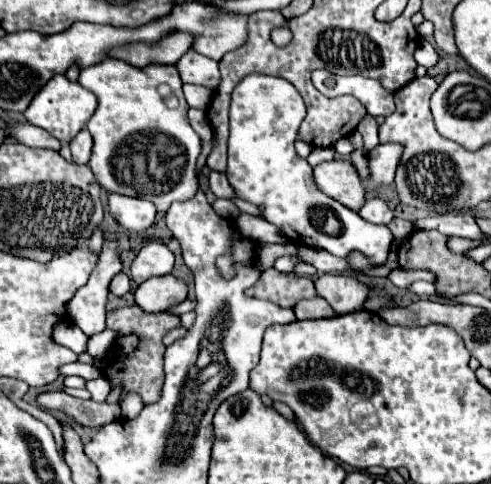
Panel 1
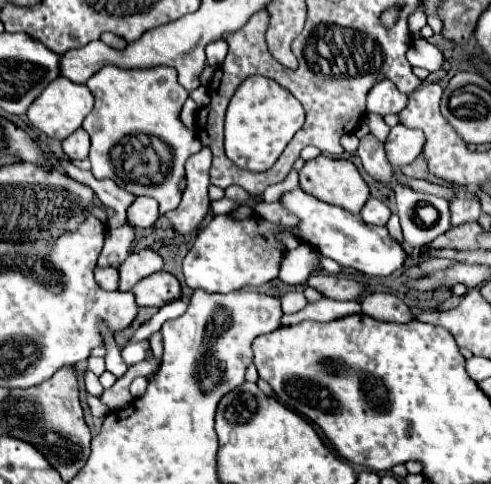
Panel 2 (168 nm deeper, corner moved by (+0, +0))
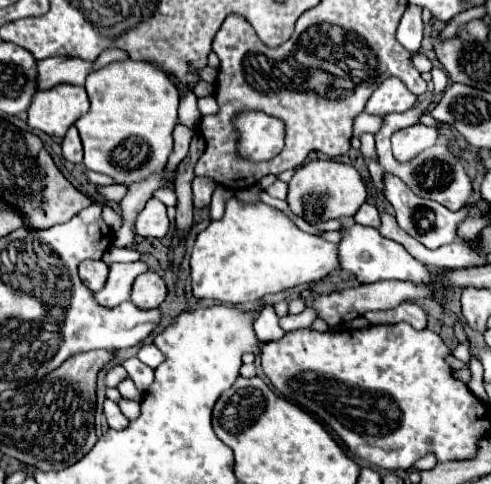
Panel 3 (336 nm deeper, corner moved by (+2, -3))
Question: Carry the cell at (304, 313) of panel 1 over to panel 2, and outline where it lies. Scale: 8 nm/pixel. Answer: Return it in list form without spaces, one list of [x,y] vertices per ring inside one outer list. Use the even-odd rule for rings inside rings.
[[[290,291],[282,295],[282,311],[284,313],[296,313],[308,305],[308,299],[304,297],[302,291]]]

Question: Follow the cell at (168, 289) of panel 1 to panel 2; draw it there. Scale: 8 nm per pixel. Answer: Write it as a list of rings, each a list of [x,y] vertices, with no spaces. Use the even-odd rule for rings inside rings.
[[[160,271],[136,283],[132,293],[140,307],[162,307],[170,301],[178,301],[182,297],[182,287],[174,275]]]

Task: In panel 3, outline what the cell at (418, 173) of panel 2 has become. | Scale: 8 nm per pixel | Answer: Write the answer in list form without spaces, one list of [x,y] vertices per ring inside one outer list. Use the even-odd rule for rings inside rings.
[[[418,104],[414,106],[412,110],[408,112],[402,112],[402,114],[386,114],[382,118],[382,128],[376,132],[376,158],[374,160],[366,160],[366,166],[370,170],[370,176],[372,176],[372,182],[374,186],[378,188],[378,192],[384,194],[384,186],[382,186],[382,178],[384,174],[394,174],[398,176],[402,182],[406,182],[406,186],[410,186],[410,190],[414,190],[414,194],[418,194],[420,198],[430,198],[442,206],[446,206],[448,210],[456,212],[460,208],[466,206],[468,198],[472,196],[472,184],[470,184],[470,178],[460,162],[460,158],[450,150],[448,144],[434,144],[432,148],[426,148],[422,154],[414,156],[414,160],[410,162],[398,162],[394,156],[392,156],[392,148],[390,148],[390,136],[406,126],[412,126],[418,122],[418,118],[422,116],[422,108],[426,108],[428,104]]]

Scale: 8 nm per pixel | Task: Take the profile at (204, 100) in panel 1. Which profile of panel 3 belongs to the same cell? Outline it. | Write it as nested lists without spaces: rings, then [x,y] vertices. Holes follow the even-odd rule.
[[[206,96],[206,98],[198,98],[198,108],[200,108],[200,112],[204,114],[204,116],[208,116],[208,114],[218,114],[218,102],[216,102],[216,98],[214,96]]]

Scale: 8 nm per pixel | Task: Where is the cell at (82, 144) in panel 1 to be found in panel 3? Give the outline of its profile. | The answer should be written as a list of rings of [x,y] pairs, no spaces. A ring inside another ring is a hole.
[[[70,126],[70,130],[66,132],[62,142],[62,154],[68,162],[74,162],[74,164],[82,162],[82,142],[80,142],[76,126]]]

